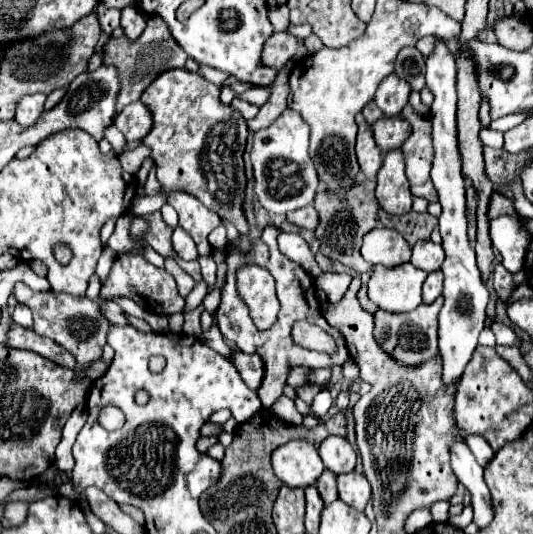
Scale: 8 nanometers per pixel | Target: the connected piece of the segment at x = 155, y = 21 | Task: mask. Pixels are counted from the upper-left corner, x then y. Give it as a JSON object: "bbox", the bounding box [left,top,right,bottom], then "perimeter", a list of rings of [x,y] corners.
{"bbox":[103,17,187,113],"perimeter":[[[149,17],[147,27],[137,41],[127,41],[125,37],[111,37],[103,45],[103,53],[105,53],[103,65],[113,65],[113,67],[117,67],[117,73],[119,73],[121,89],[117,93],[117,103],[115,103],[117,113],[121,113],[125,105],[139,101],[143,89],[147,89],[147,85],[151,85],[151,81],[159,73],[163,73],[171,67],[183,67],[187,61],[187,53],[179,45],[175,45],[171,33],[167,33],[165,21],[159,21],[159,17]]]}

